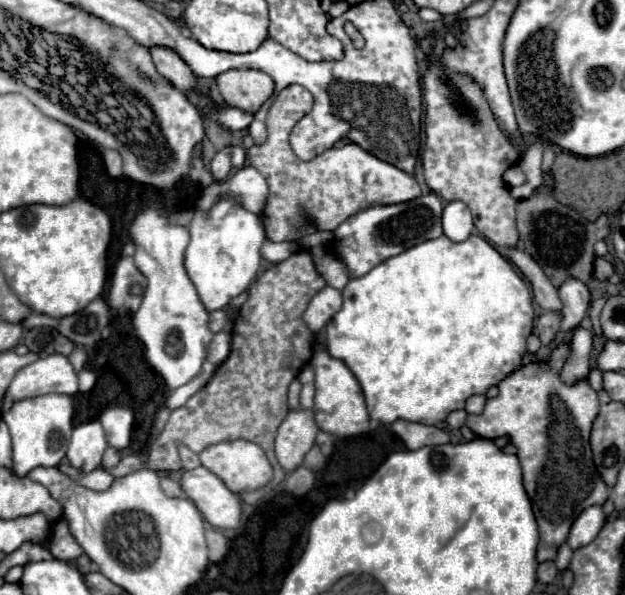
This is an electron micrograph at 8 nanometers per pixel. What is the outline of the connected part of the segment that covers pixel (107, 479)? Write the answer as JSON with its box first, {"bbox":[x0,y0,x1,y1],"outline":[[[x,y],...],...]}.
{"bbox":[57,463,113,491],"outline":[[[61,463],[61,465],[57,465],[63,473],[67,473],[69,477],[73,477],[77,483],[81,483],[81,485],[85,485],[85,487],[89,487],[89,489],[93,489],[93,491],[107,491],[111,485],[113,485],[113,475],[109,473],[109,471],[105,471],[105,469],[95,469],[95,471],[91,471],[89,475],[87,473],[81,473],[81,471],[75,471],[73,467],[69,467],[69,465],[65,465],[65,463]]]}

